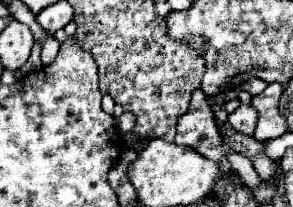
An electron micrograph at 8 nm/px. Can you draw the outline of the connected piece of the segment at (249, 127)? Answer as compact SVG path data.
M241 104L233 114L229 114L229 124L243 134L253 134L257 126L257 110L249 104Z

